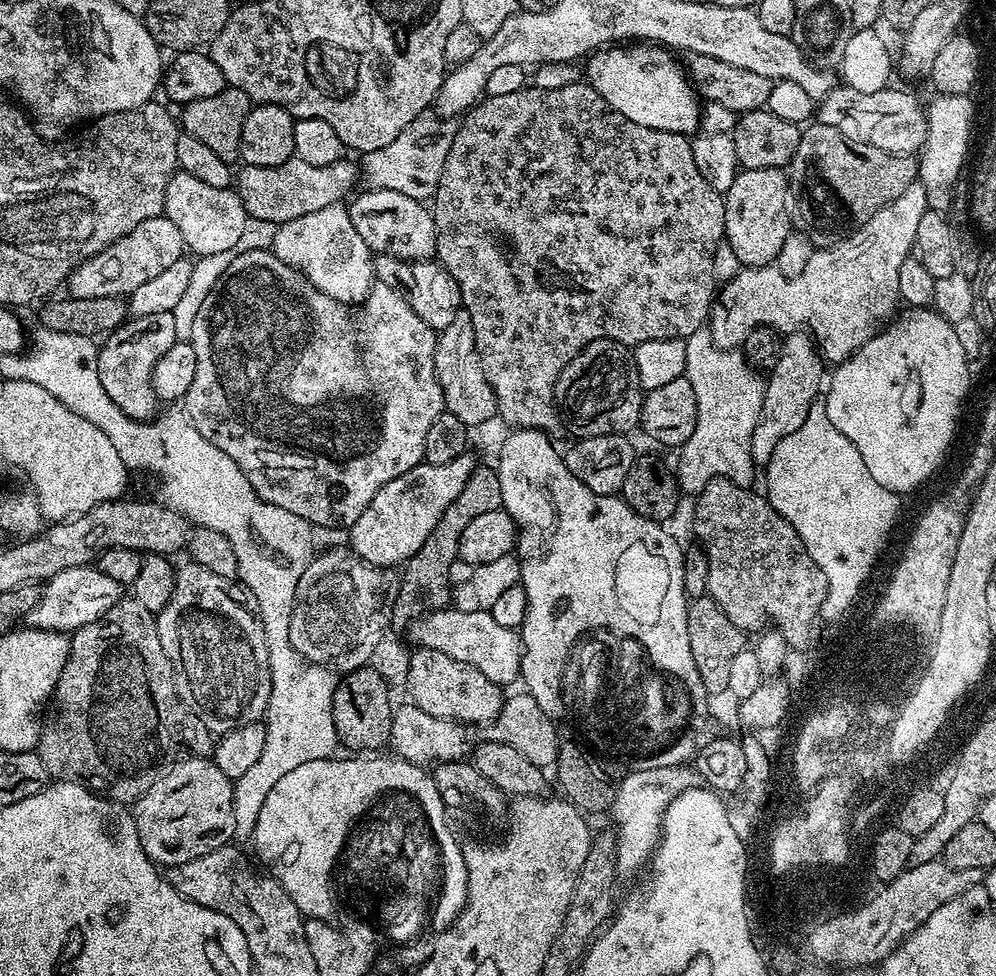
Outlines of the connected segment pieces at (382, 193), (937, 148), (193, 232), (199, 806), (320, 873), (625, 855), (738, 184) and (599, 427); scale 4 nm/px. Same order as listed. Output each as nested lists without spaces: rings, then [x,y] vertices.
[[[364,190],[353,203],[349,203],[352,224],[360,237],[373,253],[398,257],[400,260],[429,260],[435,257],[437,246],[437,226],[433,220],[431,209],[421,201],[412,199],[406,194],[395,193],[390,190]]]
[[[938,94],[935,95],[934,98],[930,106],[928,104],[926,108],[926,120],[928,122],[927,139],[918,158],[917,177],[918,182],[923,186],[923,189],[926,190],[929,209],[935,212],[947,213],[949,211],[948,208],[952,204],[952,188],[960,176],[968,152],[970,154],[976,122],[974,122],[972,98],[969,95],[941,96]]]
[[[179,170],[166,186],[163,215],[174,222],[174,226],[178,226],[185,249],[193,252],[191,255],[196,258],[230,250],[242,237],[249,218],[239,192],[232,188],[206,186],[206,182],[198,182],[198,178]]]
[[[189,755],[164,769],[156,781],[134,801],[131,809],[132,821],[136,824],[142,850],[157,866],[171,866],[190,862],[190,858],[202,858],[210,850],[218,850],[236,836],[234,830],[234,781],[222,774],[212,758],[203,760],[200,756]]]
[[[336,759],[302,762],[302,766],[284,775],[270,789],[270,794],[266,794],[266,802],[262,802],[262,810],[258,810],[258,822],[250,837],[255,859],[265,864],[267,875],[290,894],[290,902],[298,906],[301,916],[313,920],[331,921],[336,912],[332,876],[337,868],[332,865],[332,856],[336,856],[336,848],[340,848],[344,828],[352,824],[352,816],[356,816],[380,788],[406,786],[408,792],[428,794],[426,788],[402,774],[402,759]]]
[[[675,764],[650,768],[640,766],[637,772],[629,771],[618,786],[618,794],[610,809],[617,840],[617,869],[621,877],[632,876],[640,867],[651,861],[656,845],[660,843],[660,827],[672,802],[697,783],[698,776],[691,767]]]
[[[782,168],[740,170],[724,198],[724,240],[732,247],[738,262],[745,268],[775,265],[782,242],[794,231],[794,212],[788,209],[794,188],[788,185],[789,173]]]
[[[595,340],[586,345],[579,354],[572,359],[566,366],[566,370],[562,370],[562,374],[558,378],[556,383],[556,406],[560,410],[562,417],[562,424],[565,429],[569,428],[573,432],[573,437],[583,438],[585,436],[601,436],[602,434],[614,434],[619,432],[621,434],[631,433],[631,428],[634,429],[640,422],[640,411],[644,405],[644,393],[645,390],[638,382],[638,370],[636,369],[636,363],[632,357],[633,349],[629,345],[618,342],[617,340]]]

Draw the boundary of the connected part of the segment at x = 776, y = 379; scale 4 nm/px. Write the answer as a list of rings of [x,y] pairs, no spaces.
[[[797,330],[783,337],[782,354],[778,358],[778,366],[771,368],[766,376],[762,414],[752,439],[752,457],[756,465],[766,466],[770,462],[775,448],[778,447],[778,442],[782,442],[782,438],[786,438],[786,434],[794,434],[794,430],[798,430],[798,426],[802,426],[802,422],[806,422],[806,414],[810,414],[812,405],[817,403],[818,397],[825,387],[826,372],[824,376],[824,368],[826,369],[825,361],[807,331]]]

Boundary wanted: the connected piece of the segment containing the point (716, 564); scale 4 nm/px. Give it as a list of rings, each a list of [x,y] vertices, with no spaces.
[[[719,476],[710,482],[695,497],[696,536],[709,558],[709,586],[707,595],[712,597],[718,606],[746,634],[756,634],[772,619],[771,627],[786,638],[793,649],[804,650],[813,643],[817,605],[824,596],[824,577],[820,576],[818,566],[804,551],[802,538],[774,510],[767,495],[756,493],[752,488],[743,488],[726,478]]]

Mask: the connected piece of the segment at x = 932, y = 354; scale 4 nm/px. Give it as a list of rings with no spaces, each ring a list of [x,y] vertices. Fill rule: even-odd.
[[[908,308],[849,360],[835,365],[833,372],[836,373],[833,376],[831,373],[822,400],[824,409],[830,422],[834,422],[834,426],[850,438],[858,454],[862,454],[862,462],[866,462],[874,479],[887,488],[912,488],[916,480],[928,477],[928,472],[934,471],[936,460],[941,460],[944,444],[948,444],[956,407],[965,406],[970,396],[970,358],[958,342],[954,325],[932,308]]]

